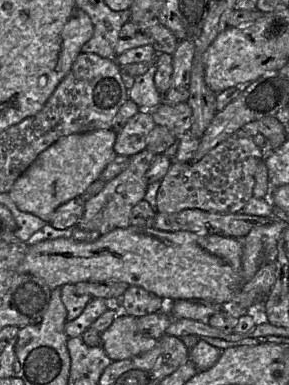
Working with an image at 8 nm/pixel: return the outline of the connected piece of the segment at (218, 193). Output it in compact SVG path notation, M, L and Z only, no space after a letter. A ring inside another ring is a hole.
M239 129L198 162L173 161L160 181L155 211L166 214L185 209L230 214L240 212L253 195L255 172L262 161L262 150L254 143L253 138Z

